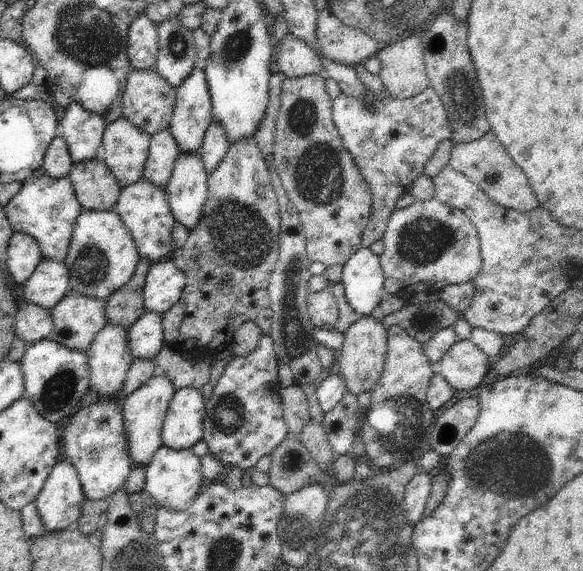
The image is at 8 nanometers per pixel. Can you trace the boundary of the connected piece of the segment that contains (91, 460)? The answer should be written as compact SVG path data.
M114 398L79 406L63 433L66 460L77 469L86 501L108 499L117 489L123 488L133 468L128 457L128 439L124 433L121 408L121 402Z

